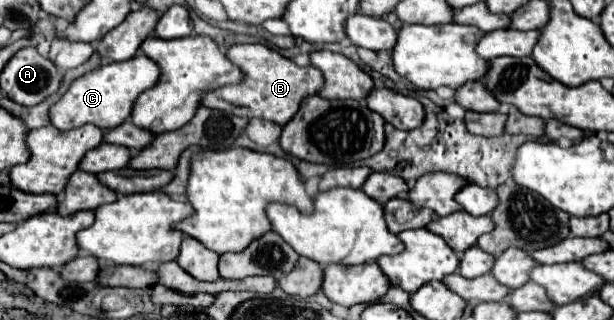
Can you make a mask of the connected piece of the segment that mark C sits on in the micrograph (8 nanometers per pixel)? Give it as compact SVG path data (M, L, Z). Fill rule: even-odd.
M139 53L129 61L119 63L105 63L99 69L79 77L73 81L73 85L67 89L67 93L51 107L51 123L59 127L61 131L69 131L75 127L83 127L87 123L101 127L103 131L119 127L123 121L131 117L133 105L137 97L151 89L159 81L159 65L153 63L147 55Z

